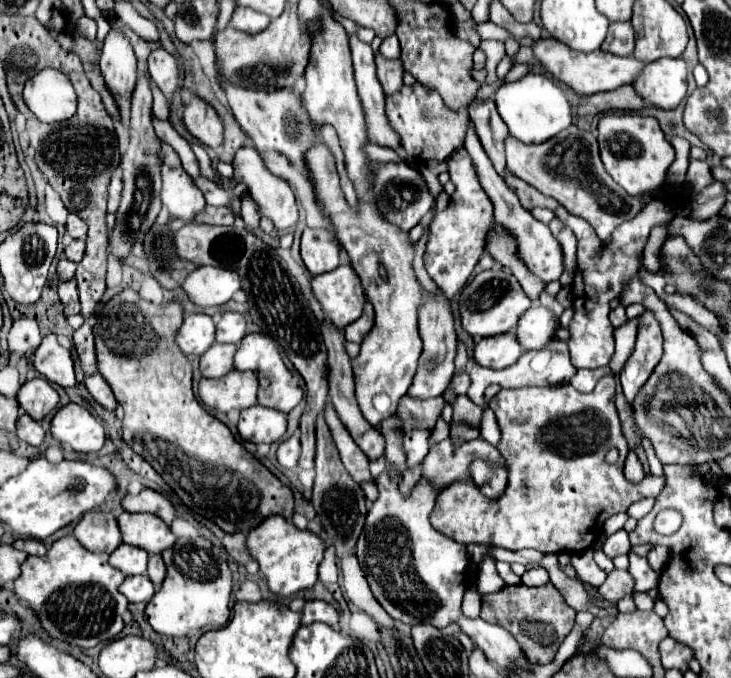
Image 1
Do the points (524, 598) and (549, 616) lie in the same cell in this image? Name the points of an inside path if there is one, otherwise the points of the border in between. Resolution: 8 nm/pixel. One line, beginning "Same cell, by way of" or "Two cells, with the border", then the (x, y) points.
Same cell, by way of (531, 616)

